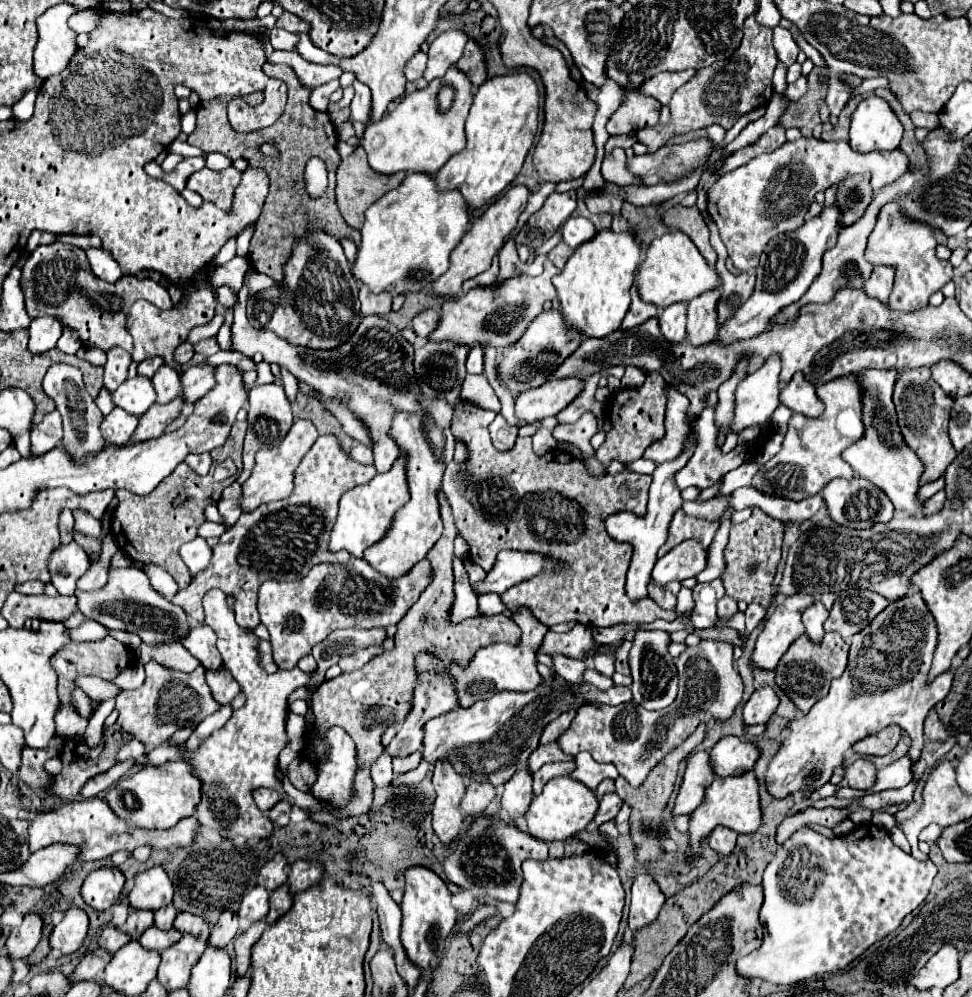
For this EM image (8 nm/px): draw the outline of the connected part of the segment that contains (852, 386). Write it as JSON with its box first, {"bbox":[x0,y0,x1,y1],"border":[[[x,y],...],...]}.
{"bbox":[751,376,863,500],"border":[[[843,376],[817,388],[819,400],[825,410],[817,418],[793,414],[789,430],[781,444],[781,450],[753,476],[751,486],[765,494],[777,494],[781,498],[803,500],[817,494],[833,478],[853,478],[851,466],[841,458],[841,452],[863,436],[861,422],[861,392],[853,376]]]}

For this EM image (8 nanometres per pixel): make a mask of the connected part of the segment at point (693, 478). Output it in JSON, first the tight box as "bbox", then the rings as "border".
{"bbox":[675,408,745,490],"border":[[[705,408],[701,412],[701,416],[697,418],[697,422],[693,426],[693,434],[695,438],[695,454],[691,456],[691,460],[687,462],[687,466],[683,470],[677,472],[675,480],[677,486],[681,490],[695,486],[699,490],[705,490],[709,486],[713,486],[715,482],[721,480],[721,476],[725,476],[729,470],[735,470],[745,456],[745,450],[739,452],[731,452],[731,454],[723,454],[719,448],[715,448],[715,436],[717,436],[717,428],[715,428],[715,410],[713,408]]]}

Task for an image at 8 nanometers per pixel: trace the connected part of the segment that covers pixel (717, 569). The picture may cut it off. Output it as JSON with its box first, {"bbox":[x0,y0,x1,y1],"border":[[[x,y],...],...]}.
{"bbox":[699,509,734,582],"border":[[[727,509],[719,518],[719,530],[709,546],[709,560],[707,560],[707,568],[699,574],[701,582],[711,582],[715,576],[723,574],[725,570],[725,560],[723,560],[723,550],[727,546],[727,538],[729,538],[729,528],[731,528],[731,516],[734,510]]]}

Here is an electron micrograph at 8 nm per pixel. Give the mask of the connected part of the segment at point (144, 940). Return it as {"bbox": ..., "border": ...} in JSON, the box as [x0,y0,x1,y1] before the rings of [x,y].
{"bbox":[139,926,181,950],"border":[[[151,926],[151,928],[147,928],[143,934],[141,934],[141,938],[139,938],[139,942],[141,942],[141,946],[145,946],[145,948],[149,948],[149,950],[165,950],[167,946],[171,946],[171,944],[175,944],[177,940],[181,938],[181,934],[173,928],[173,930],[159,930],[157,926]]]}

